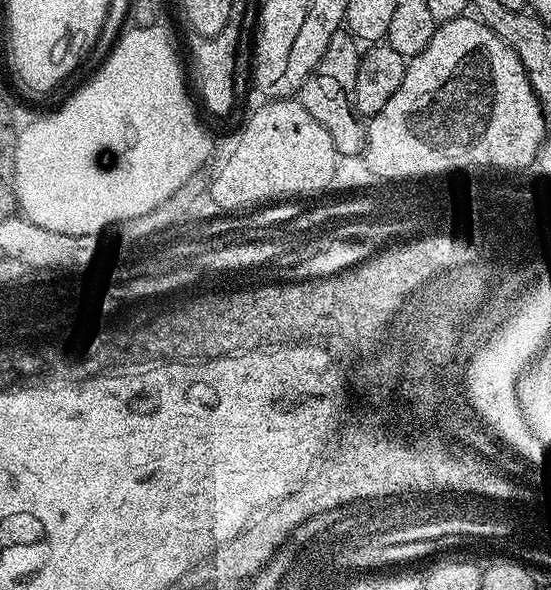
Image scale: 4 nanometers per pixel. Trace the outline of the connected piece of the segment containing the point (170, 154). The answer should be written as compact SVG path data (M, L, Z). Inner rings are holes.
M158 22L147 26L146 29L122 31L116 44L109 52L109 57L101 63L100 68L92 73L93 77L61 109L51 111L50 120L36 124L32 130L25 132L23 150L21 155L17 157L17 162L21 170L21 185L23 186L23 192L19 196L18 202L20 211L26 220L45 230L58 231L61 234L99 233L103 226L118 224L129 216L148 217L159 202L168 200L170 196L178 195L184 189L181 187L208 162L209 155L213 152L213 140L209 137L208 130L201 125L200 118L197 117L198 109L191 99L186 73L185 76L181 73L177 52L173 49L173 44L169 41L169 32L163 25L164 23Z

